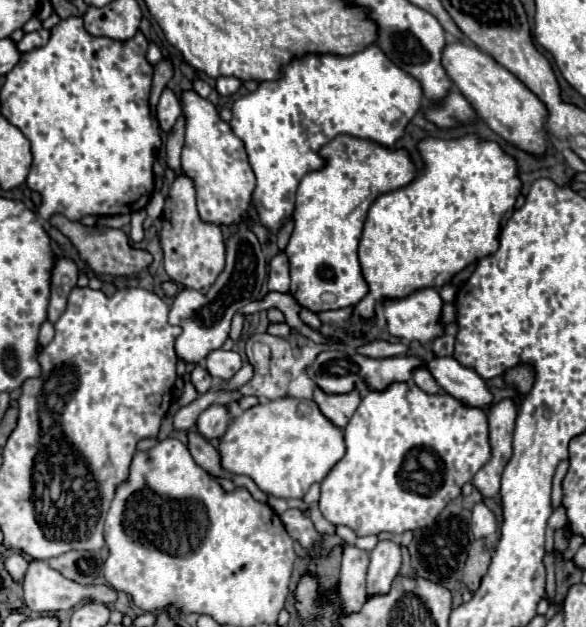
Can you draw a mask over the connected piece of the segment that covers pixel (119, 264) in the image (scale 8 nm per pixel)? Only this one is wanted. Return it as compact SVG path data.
M55 215L49 219L51 225L55 225L65 237L69 237L69 241L77 247L79 257L95 271L95 273L107 273L107 275L137 275L141 269L145 269L151 263L151 255L147 251L141 249L133 249L129 245L127 235L121 229L113 229L113 227L85 227L83 223L75 223L75 221L67 221L67 217L63 215Z

